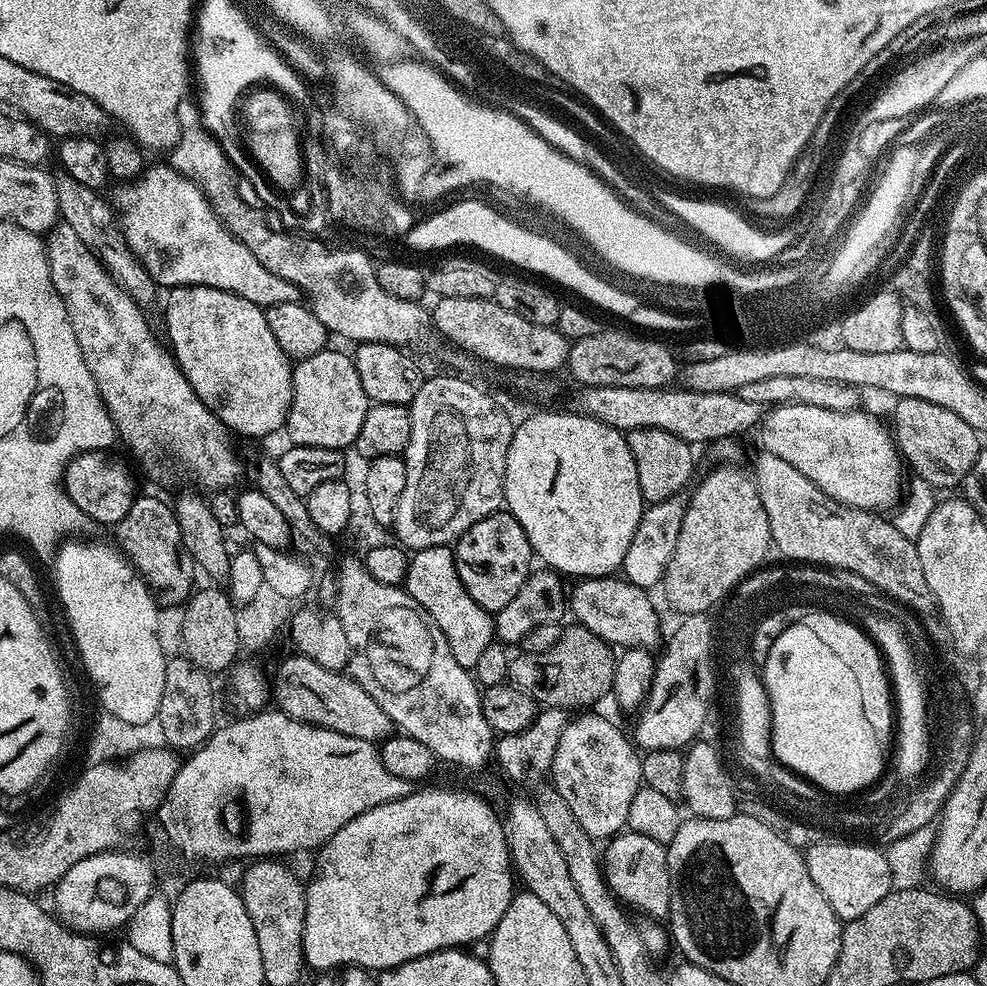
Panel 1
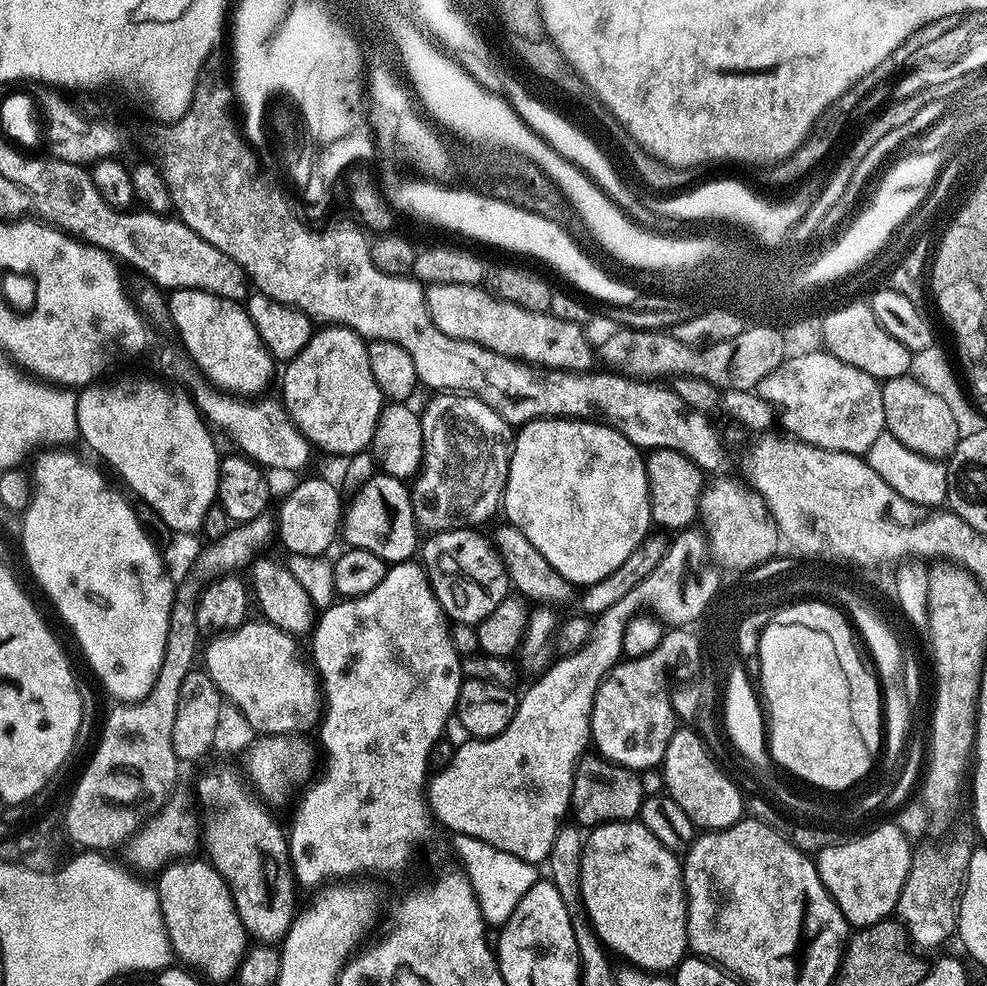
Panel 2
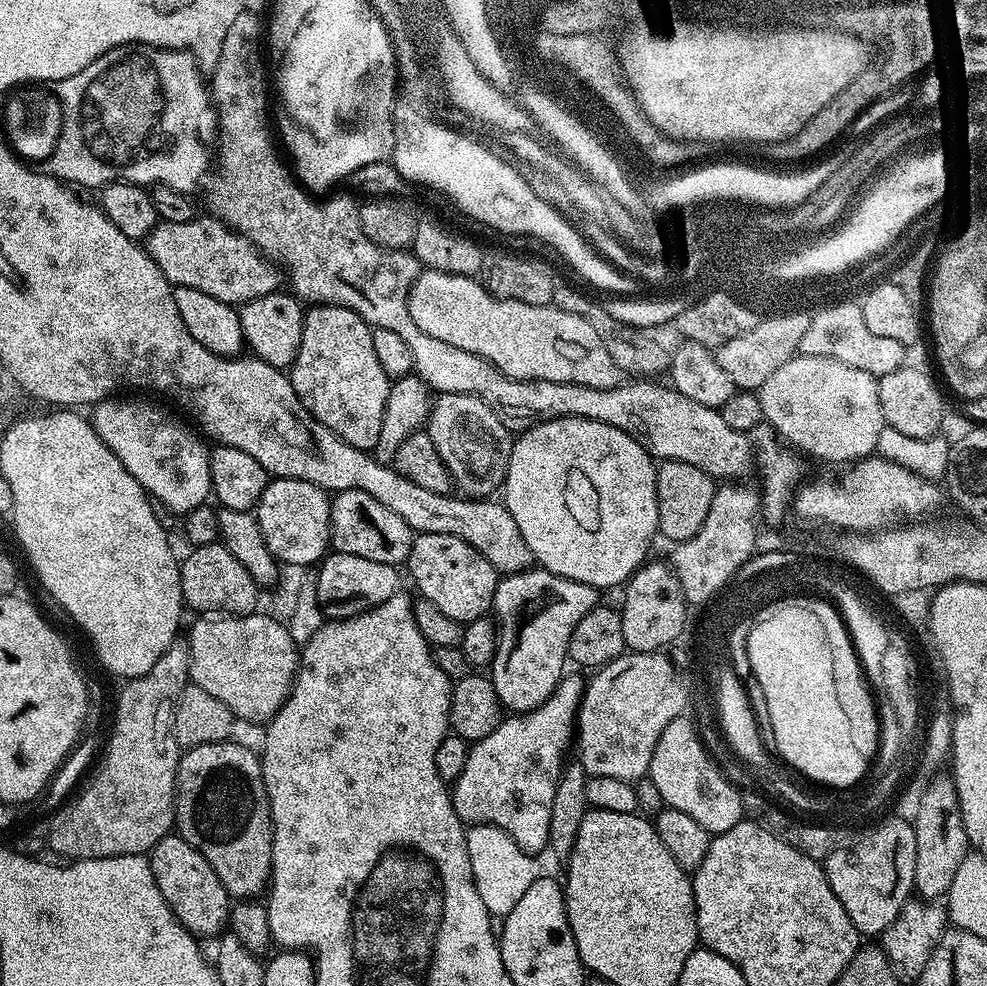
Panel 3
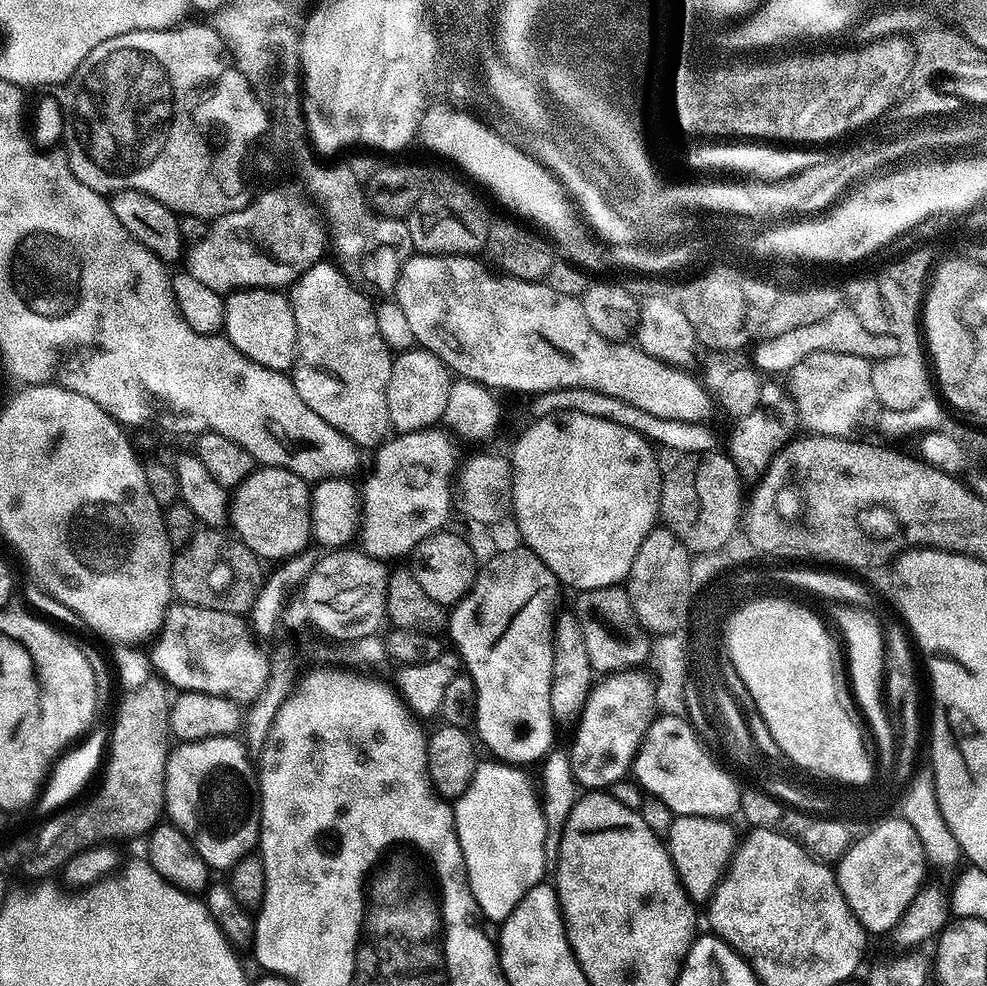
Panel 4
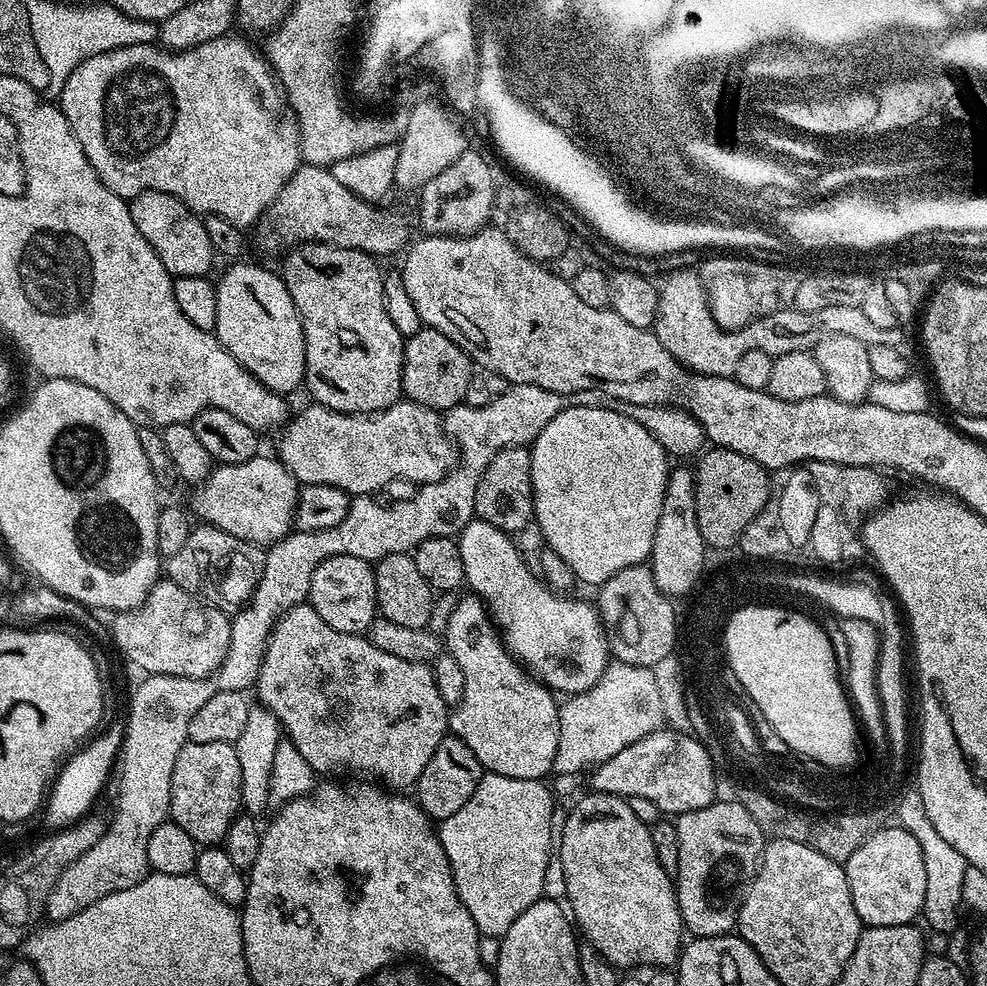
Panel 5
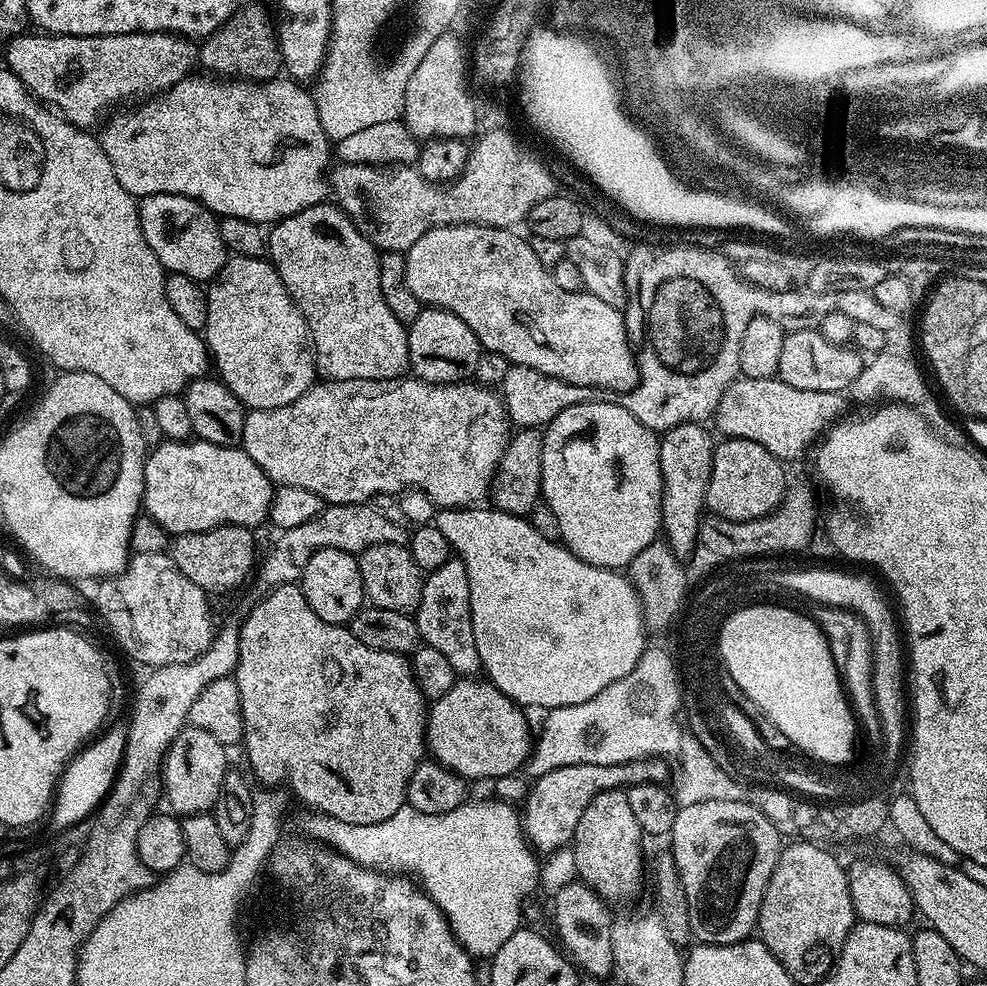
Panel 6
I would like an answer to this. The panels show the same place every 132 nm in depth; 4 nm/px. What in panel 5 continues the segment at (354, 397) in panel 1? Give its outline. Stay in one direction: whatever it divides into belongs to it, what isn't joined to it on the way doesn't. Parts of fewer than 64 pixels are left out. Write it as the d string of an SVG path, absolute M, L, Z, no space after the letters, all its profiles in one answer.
M305 243L297 247L296 252L284 264L282 275L286 290L290 290L290 298L294 298L294 306L300 315L302 330L304 331L304 345L306 346L306 366L304 367L303 387L308 388L312 395L311 399L315 403L326 406L335 412L354 412L357 414L367 414L370 412L380 412L383 408L389 408L397 400L401 399L402 391L402 372L403 372L403 352L405 337L394 330L394 325L390 323L390 317L386 315L386 306L384 305L384 276L378 265L377 257L368 255L358 249L344 249L336 245Z

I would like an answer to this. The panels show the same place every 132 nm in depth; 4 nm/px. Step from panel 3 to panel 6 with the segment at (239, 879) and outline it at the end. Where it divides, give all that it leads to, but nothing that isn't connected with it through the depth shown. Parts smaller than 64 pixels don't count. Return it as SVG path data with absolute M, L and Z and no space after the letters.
M185 726L176 735L174 742L162 763L162 780L164 776L164 796L177 817L193 816L199 812L211 813L218 802L224 776L230 770L225 745L218 742L206 730Z

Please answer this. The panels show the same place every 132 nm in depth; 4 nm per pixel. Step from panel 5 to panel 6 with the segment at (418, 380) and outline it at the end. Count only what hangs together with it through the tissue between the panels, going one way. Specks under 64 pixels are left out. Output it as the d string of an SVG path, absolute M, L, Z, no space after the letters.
M423 307L418 318L408 326L407 336L408 362L411 373L428 384L456 384L471 379L482 355L482 349L477 335L470 330L462 319L447 308Z

